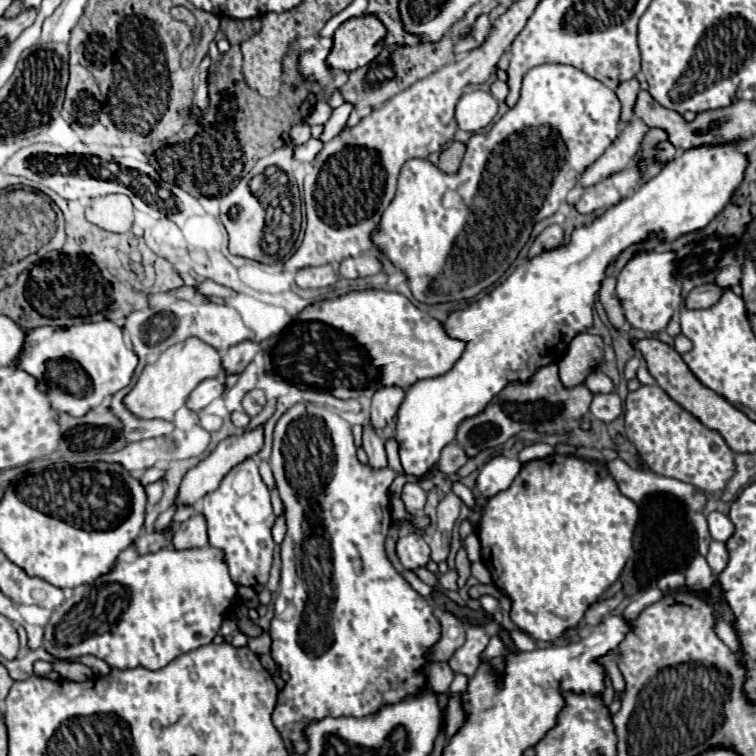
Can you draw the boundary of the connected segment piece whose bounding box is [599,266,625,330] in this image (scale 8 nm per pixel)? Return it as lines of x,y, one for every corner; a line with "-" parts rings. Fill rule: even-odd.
613,266
609,268
603,284
601,284
601,290
599,290
599,300
607,312
607,318
609,322
613,324
613,328
623,328
625,326
625,316
623,316
623,308
621,308
621,302
617,300
615,296
615,274
613,274

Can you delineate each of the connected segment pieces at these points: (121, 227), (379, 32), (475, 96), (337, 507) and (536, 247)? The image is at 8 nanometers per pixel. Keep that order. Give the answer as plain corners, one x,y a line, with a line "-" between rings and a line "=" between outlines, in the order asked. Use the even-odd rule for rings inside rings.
125,194
99,196
85,208
85,218
109,232
129,232
133,224
133,204
=
369,14
343,22
333,36
333,48
327,56
331,70
353,72
369,64
383,48
385,26
=
483,90
465,92
455,108
455,120
459,130
471,134
489,126
495,116
497,116
497,100
=
301,402
295,404
291,410
287,410
281,420
275,426
275,436
273,436
273,454
271,454
271,470
275,476
275,484
281,496
281,502
285,506
285,520
287,520
287,536
281,544
281,584
279,592
275,598
275,618
271,622
271,656
273,660
281,666
283,672
289,674
289,680
279,692
279,702
273,712
273,722
277,724
281,736
285,736
285,744
289,744
289,750
295,748
299,754
305,754
305,738
301,736
301,728
309,724
309,720
319,720
325,716
367,716
377,712
385,704
401,702
409,694
415,694
425,686
425,674
427,674
427,650
439,640
439,622
433,618
433,610
427,604
427,600
411,588
411,584
393,568
385,554
385,536
393,524
391,512
389,512
389,488
395,480
395,472
391,468
371,468
367,464
361,464
357,460
357,448
353,444
353,434
351,434
351,424
341,418
337,412
311,404
311,402
-
351,558
359,558
363,562
363,574
357,576
351,564
=
553,224
553,226
547,226
539,236
537,240
533,242
531,246
531,256
535,254
541,254
545,250
551,250
551,248
557,248
563,244
563,228

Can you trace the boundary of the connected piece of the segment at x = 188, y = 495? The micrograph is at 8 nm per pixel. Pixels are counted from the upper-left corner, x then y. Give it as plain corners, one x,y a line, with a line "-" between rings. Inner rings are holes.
259,424
257,428
253,430
243,430
243,434
237,434
237,436
229,436
225,438
223,442
219,442
219,446
205,458
201,460
195,468
191,468
183,482
181,482
181,490
179,490
179,504
195,504
199,498
203,498
205,494
213,492
219,488
221,480
229,474
231,468
235,468
237,464
241,464
243,460
247,458
253,458
255,454
259,454
259,450
263,448
263,424

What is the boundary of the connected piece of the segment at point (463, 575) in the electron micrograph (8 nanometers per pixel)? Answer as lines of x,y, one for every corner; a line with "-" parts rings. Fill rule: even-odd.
456,555
455,568
457,568
457,576
459,576
459,578
457,578
457,586
463,588
465,582
467,582
467,578
471,576
471,563
467,555

